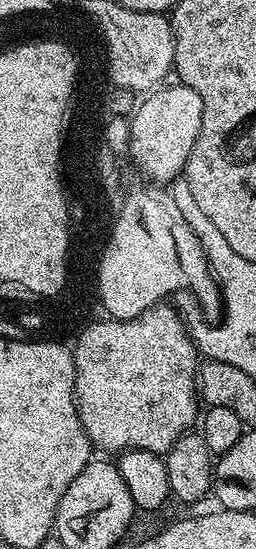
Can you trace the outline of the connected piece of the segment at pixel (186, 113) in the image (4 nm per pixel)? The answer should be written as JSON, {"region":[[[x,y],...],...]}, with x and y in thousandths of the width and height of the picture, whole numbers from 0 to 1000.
{"region":[[[711,155],[680,157],[641,157],[578,171],[563,179],[578,180],[523,197],[504,217],[512,226],[504,282],[527,288],[547,315],[578,319],[590,324],[578,328],[621,337],[664,335],[719,317],[730,288],[777,248],[793,211],[785,177],[770,177],[754,162]]]}

